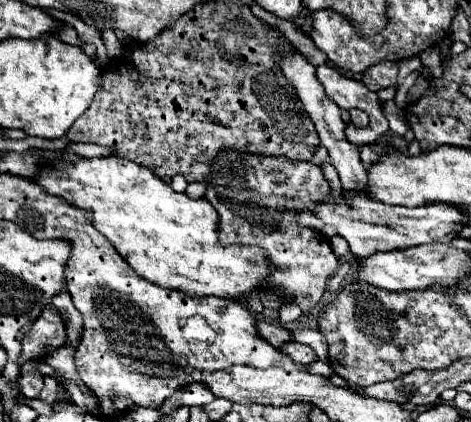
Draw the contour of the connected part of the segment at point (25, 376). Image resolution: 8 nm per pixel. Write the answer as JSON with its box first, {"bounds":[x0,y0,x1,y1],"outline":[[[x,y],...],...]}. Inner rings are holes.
{"bounds":[21,360,43,398],"outline":[[[35,360],[35,362],[25,362],[23,368],[21,368],[21,392],[25,398],[37,398],[41,388],[43,388],[43,374],[39,372],[37,364],[41,360]]]}

